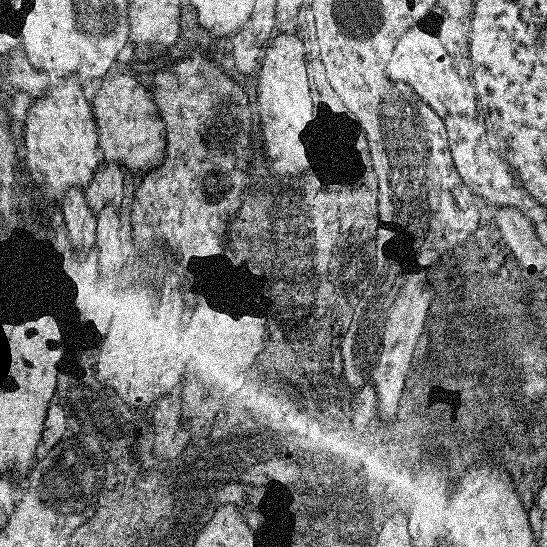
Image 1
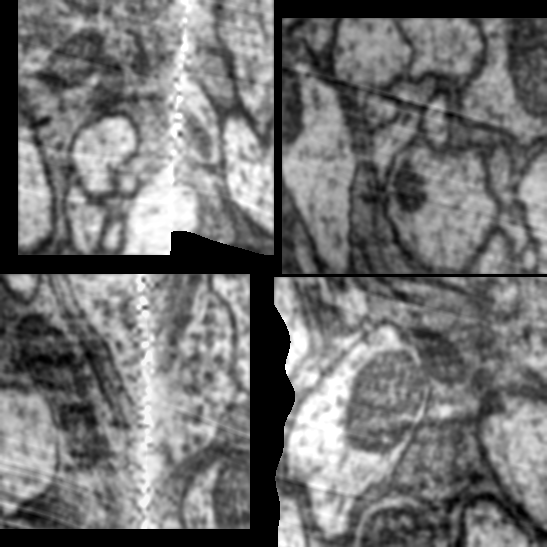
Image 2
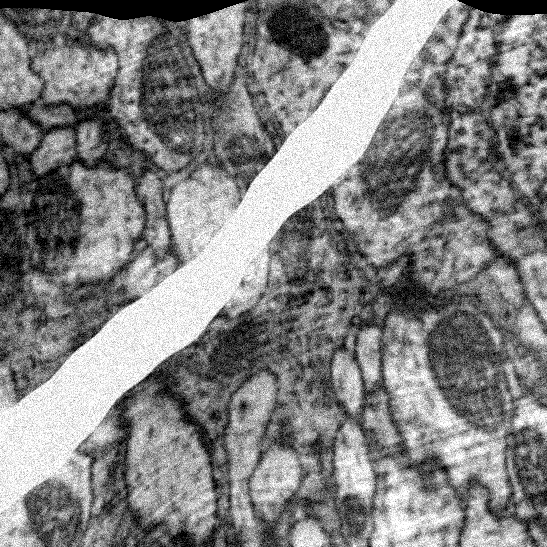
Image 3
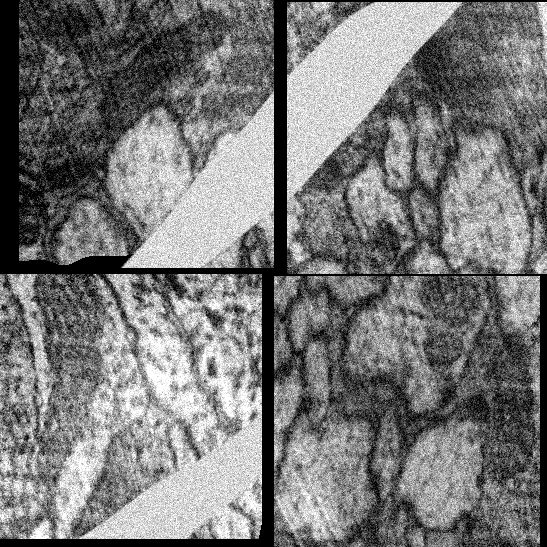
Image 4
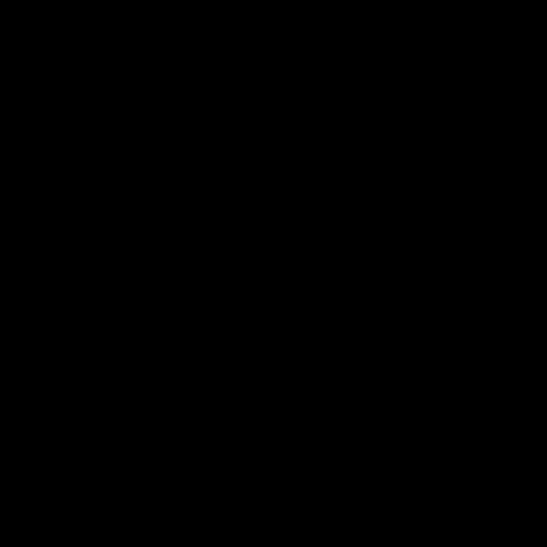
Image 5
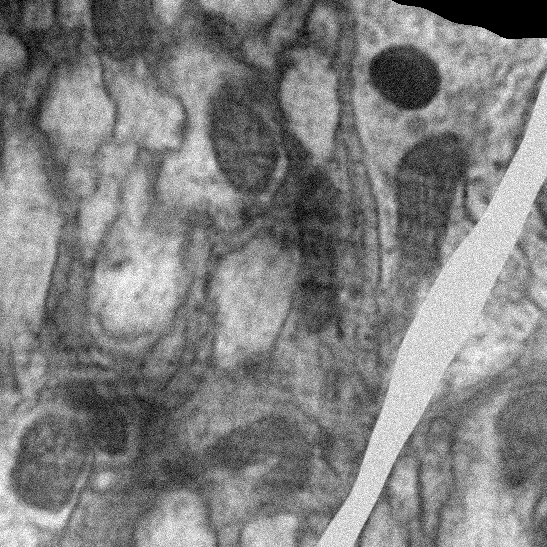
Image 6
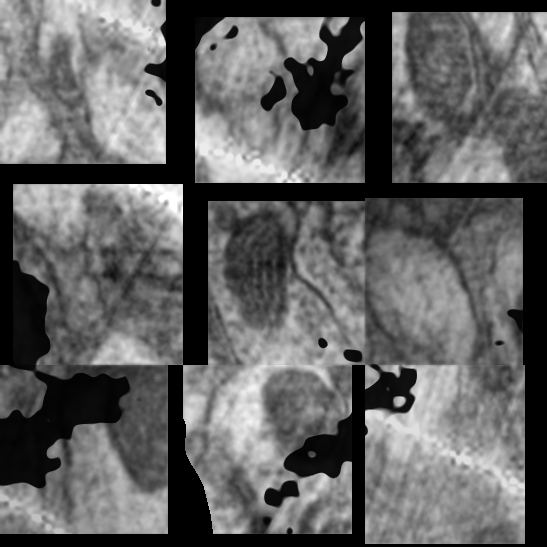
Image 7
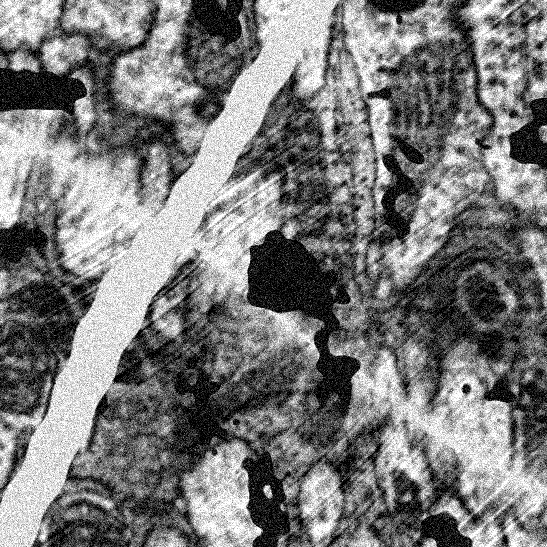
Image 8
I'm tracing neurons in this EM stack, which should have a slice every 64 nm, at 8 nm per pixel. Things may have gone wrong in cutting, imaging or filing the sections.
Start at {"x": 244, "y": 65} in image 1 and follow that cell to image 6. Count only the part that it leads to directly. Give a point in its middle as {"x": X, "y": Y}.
{"x": 258, "y": 54}

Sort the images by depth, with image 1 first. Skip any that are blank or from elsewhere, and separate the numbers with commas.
1, 4, 8, 6, 2, 7, 3

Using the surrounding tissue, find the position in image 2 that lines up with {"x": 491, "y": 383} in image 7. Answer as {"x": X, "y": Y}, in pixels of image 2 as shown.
{"x": 89, "y": 454}

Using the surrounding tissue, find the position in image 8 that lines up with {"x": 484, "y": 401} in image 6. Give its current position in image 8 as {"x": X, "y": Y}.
{"x": 437, "y": 268}

